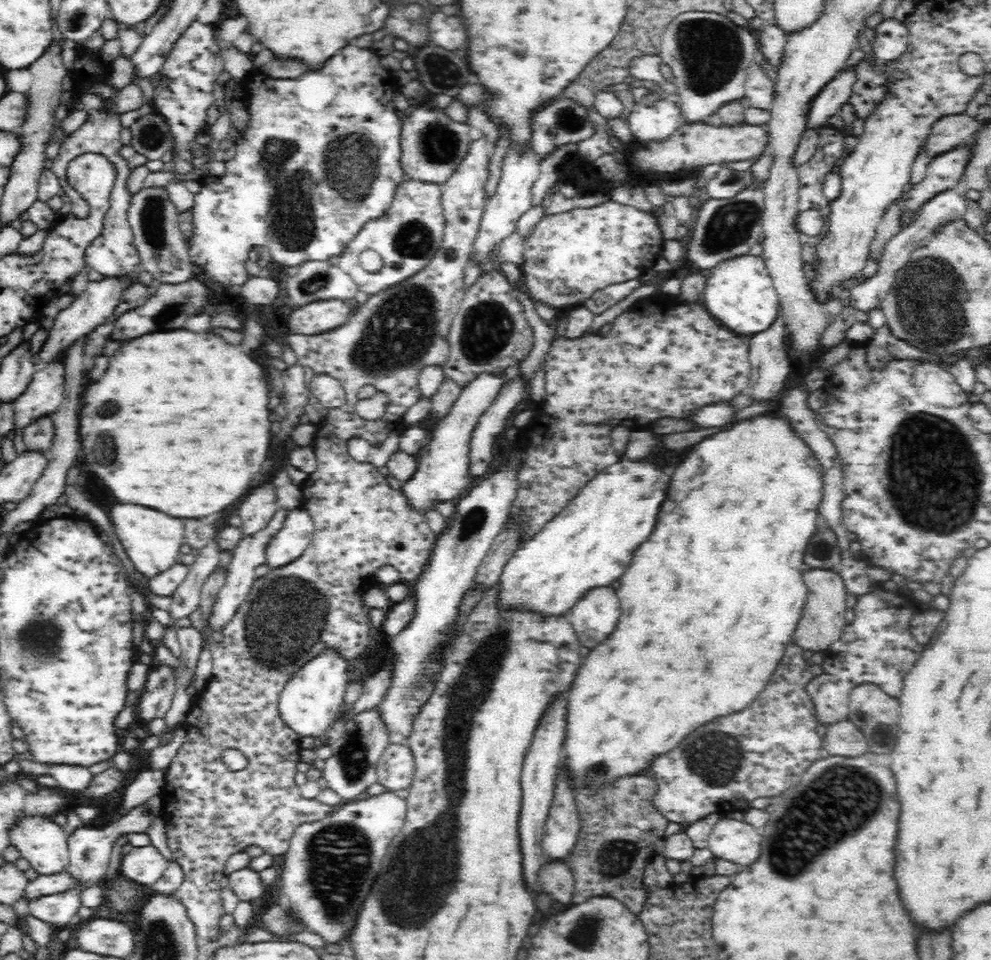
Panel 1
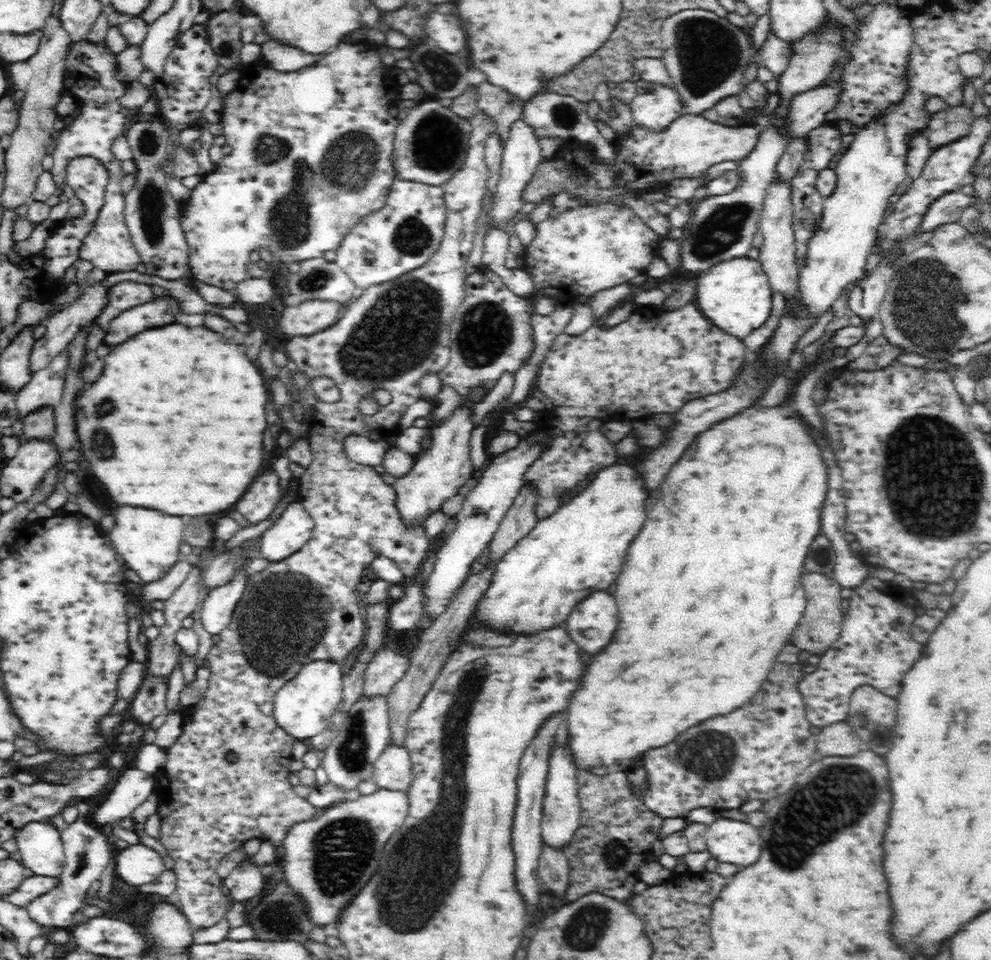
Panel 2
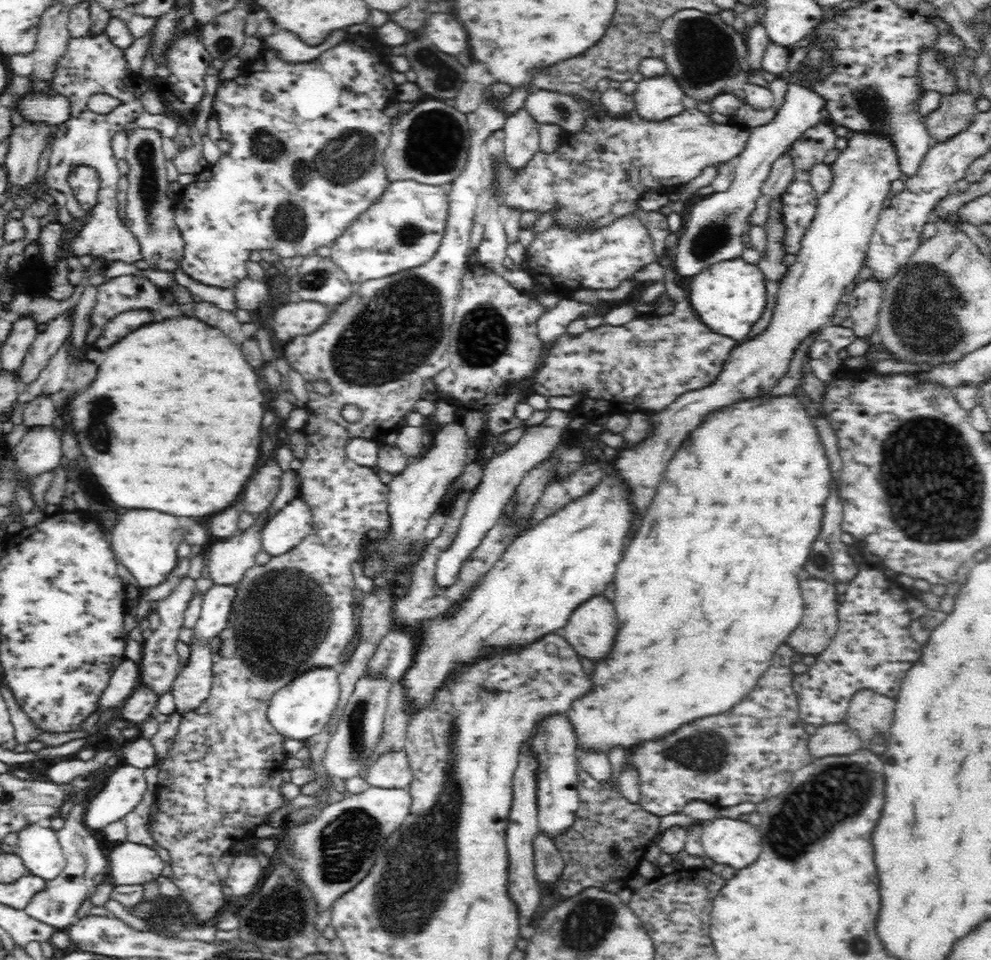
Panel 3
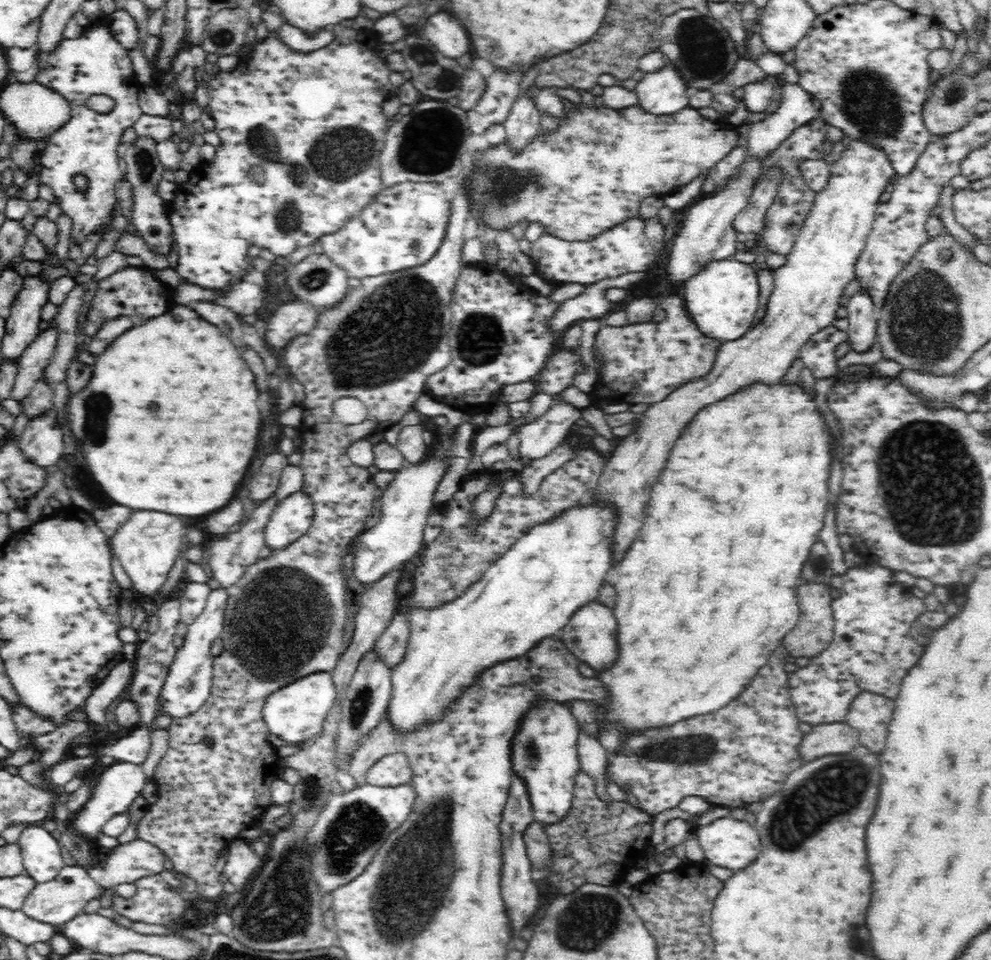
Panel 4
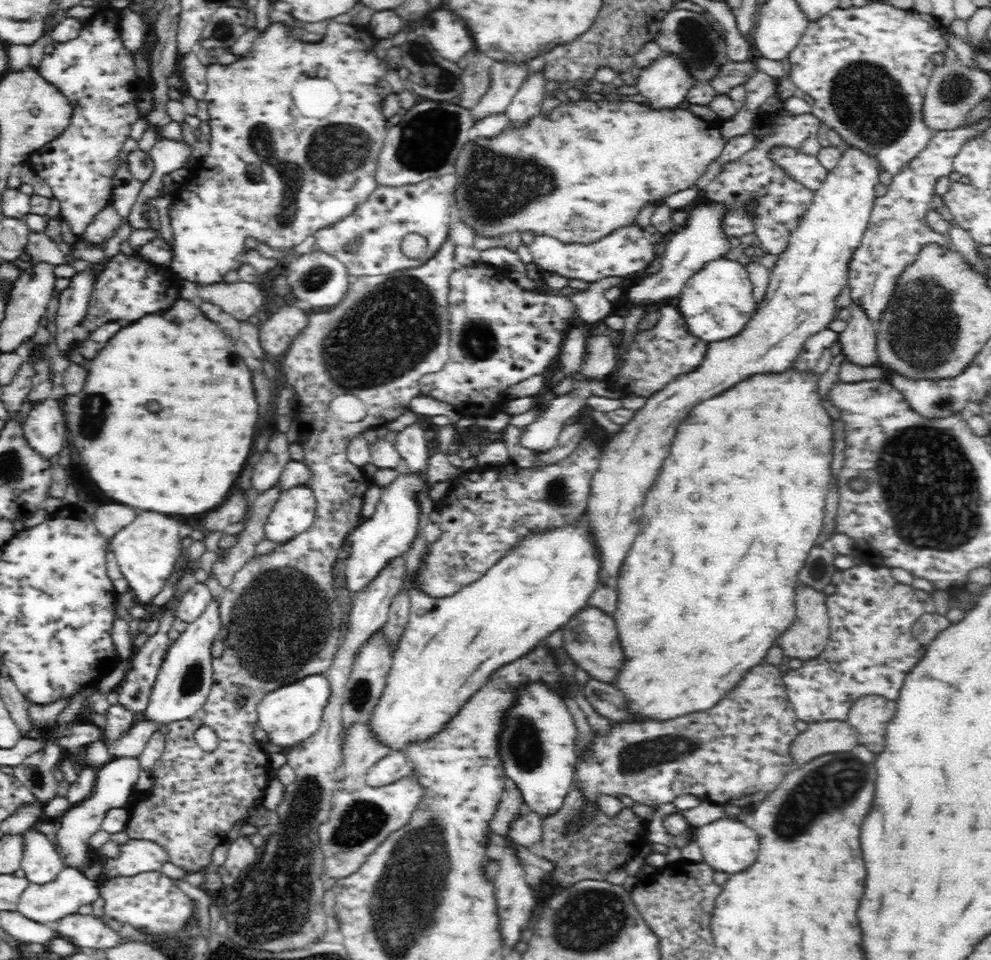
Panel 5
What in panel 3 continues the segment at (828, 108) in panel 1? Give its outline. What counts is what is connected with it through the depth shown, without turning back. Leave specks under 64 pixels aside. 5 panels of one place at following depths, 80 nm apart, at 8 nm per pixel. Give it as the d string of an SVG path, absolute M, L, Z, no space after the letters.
M790 84L784 96L784 103L770 122L748 129L750 140L746 151L730 162L735 167L734 182L724 192L712 193L694 204L688 220L680 224L679 242L674 252L674 270L684 278L701 274L712 264L742 256L746 249L744 234L753 227L751 217L757 210L758 198L762 196L764 182L770 176L772 164L796 142L806 130L820 124L826 99L814 89Z

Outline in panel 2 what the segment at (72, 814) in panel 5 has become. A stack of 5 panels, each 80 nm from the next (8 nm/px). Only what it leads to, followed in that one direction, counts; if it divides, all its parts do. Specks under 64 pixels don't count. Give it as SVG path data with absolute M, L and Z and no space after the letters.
M136 768L126 769L118 777L110 793L94 808L89 822L96 827L102 827L130 817L140 804L148 805L149 796L155 793L159 786L157 774Z

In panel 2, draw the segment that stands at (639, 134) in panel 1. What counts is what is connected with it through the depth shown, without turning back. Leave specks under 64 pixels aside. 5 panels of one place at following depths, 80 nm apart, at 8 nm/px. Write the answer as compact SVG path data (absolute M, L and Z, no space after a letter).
M642 79L638 84L650 89L646 89L644 94L638 93L631 101L630 109L635 126L646 132L667 131L672 122L676 122L683 115L683 104L675 89L662 84L648 86Z

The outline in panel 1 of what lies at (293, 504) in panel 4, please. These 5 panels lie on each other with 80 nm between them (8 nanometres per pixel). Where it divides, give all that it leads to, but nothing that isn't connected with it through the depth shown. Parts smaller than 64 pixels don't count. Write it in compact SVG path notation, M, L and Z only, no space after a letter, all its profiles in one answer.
M305 508L290 510L284 528L272 536L266 548L266 564L270 570L277 570L295 562L311 544L315 526Z

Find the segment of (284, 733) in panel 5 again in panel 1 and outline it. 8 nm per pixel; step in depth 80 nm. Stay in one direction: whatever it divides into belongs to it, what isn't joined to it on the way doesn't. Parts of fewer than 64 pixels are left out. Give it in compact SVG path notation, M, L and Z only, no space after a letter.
M326 647L322 654L309 660L289 679L279 697L279 710L283 720L300 737L318 738L342 714L344 694L348 688L350 662L336 647Z

